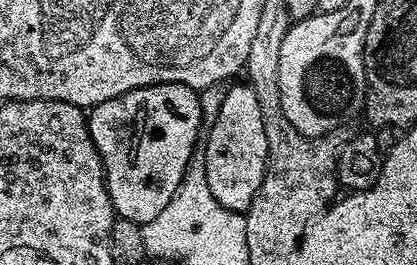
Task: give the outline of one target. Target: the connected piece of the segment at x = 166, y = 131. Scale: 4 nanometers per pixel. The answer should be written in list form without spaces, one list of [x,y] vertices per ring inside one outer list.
[[[162,82],[159,86],[139,86],[89,111],[90,135],[102,158],[108,196],[117,217],[145,224],[168,208],[168,200],[176,196],[190,157],[196,152],[194,145],[199,145],[204,130],[202,102],[198,98],[199,91],[190,86]]]

